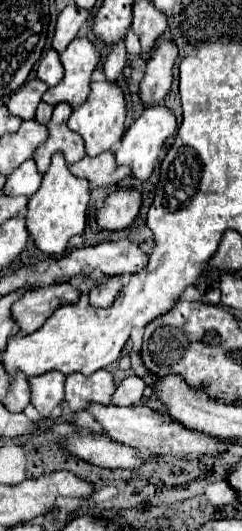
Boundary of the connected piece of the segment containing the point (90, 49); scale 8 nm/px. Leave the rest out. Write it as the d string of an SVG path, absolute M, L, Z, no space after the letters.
M81 37L71 41L71 45L59 55L59 59L65 75L55 87L45 91L43 101L49 105L69 103L71 107L79 107L89 95L91 73L99 63L99 53L87 37Z

